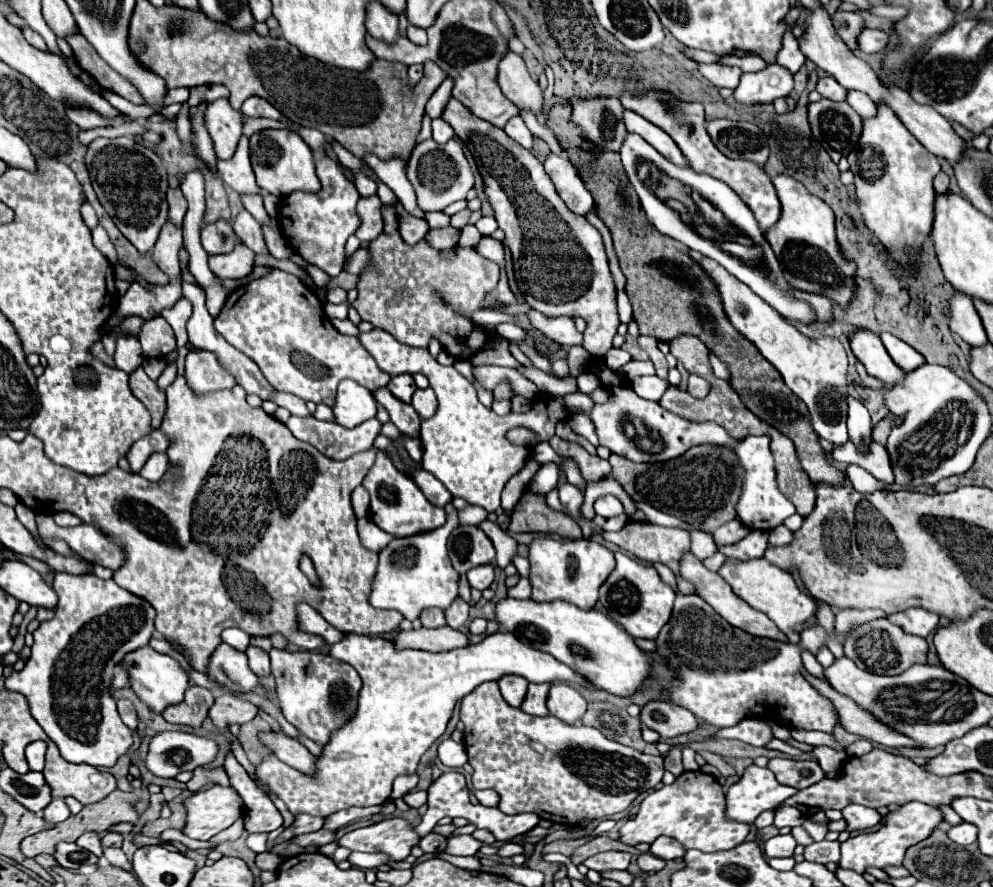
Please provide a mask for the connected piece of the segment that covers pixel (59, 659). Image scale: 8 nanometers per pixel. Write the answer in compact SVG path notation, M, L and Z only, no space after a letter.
M56 573L52 587L60 597L54 619L40 623L40 627L34 631L32 657L22 671L12 673L6 679L6 689L18 691L28 699L30 715L36 717L36 723L42 725L52 741L74 741L74 747L78 747L78 757L90 757L92 767L108 769L114 767L116 761L132 747L132 731L122 723L110 691L114 667L126 653L148 645L154 631L154 609L144 599L138 599L136 595L130 595L126 589L118 587L112 579L102 581L96 575L84 575L78 579L76 575Z

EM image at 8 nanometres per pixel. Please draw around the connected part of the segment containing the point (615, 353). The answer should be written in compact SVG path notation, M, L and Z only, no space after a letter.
M612 349L612 351L606 353L604 359L606 359L606 365L608 365L610 369L618 371L622 365L626 365L626 363L632 361L632 355L630 355L628 351L624 351L624 349Z

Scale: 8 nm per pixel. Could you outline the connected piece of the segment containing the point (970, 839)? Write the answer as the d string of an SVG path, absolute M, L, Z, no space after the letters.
M960 823L948 831L948 837L958 845L970 845L976 841L976 827L972 823Z

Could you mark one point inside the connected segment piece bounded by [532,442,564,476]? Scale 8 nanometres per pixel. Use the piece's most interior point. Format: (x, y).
(543, 451)

